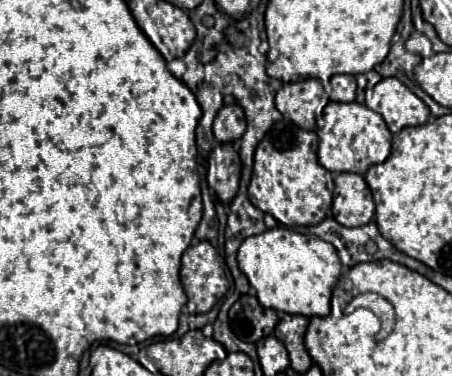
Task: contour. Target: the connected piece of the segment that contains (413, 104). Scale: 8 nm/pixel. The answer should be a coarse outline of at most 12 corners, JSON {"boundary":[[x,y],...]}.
{"boundary":[[397,78],[365,89],[393,134],[425,124],[427,104]]}

